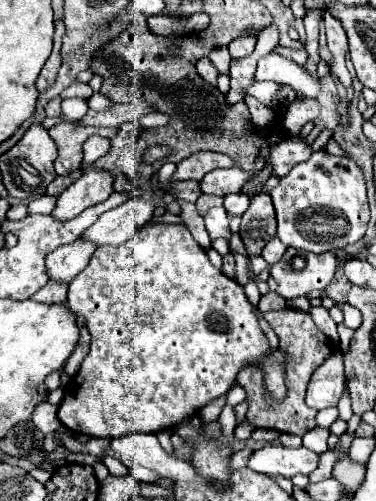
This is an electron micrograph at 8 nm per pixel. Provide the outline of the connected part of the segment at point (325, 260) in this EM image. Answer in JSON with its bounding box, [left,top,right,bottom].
[270,247,336,301]

